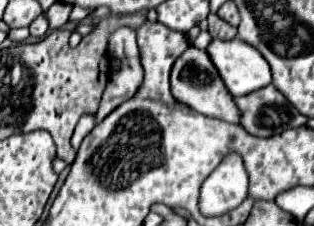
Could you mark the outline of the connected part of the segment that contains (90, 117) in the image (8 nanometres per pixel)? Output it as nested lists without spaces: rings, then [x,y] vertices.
[[[84,114],[84,116],[80,118],[80,122],[78,122],[78,126],[76,126],[76,132],[74,132],[74,136],[72,136],[72,146],[74,146],[74,150],[78,150],[82,138],[94,128],[94,124],[96,124],[96,114]]]

